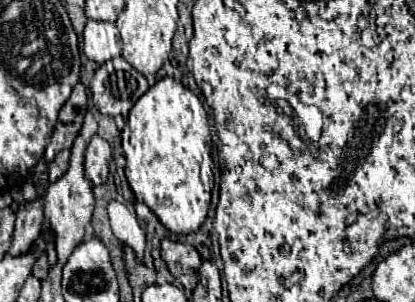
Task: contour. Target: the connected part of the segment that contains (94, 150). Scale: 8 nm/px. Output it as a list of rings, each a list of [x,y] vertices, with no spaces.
[[[94,135],[88,143],[84,161],[84,173],[92,185],[102,185],[108,179],[110,159],[112,159],[112,149],[108,141],[102,139],[100,135]]]

